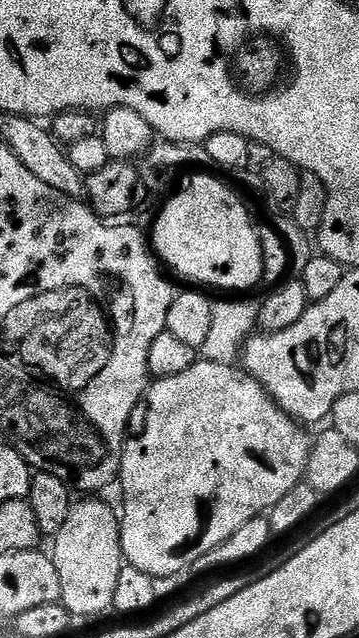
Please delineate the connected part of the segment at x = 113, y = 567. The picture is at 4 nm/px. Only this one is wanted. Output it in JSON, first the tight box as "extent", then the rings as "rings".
{"extent":[53,499,125,618],"rings":[[[79,499],[74,502],[69,511],[69,519],[61,527],[61,531],[53,538],[55,550],[55,566],[57,575],[61,575],[61,595],[59,601],[70,611],[72,618],[79,617],[99,617],[106,609],[113,606],[113,595],[117,595],[117,578],[121,576],[121,571],[125,564],[123,556],[123,544],[119,538],[120,518],[99,499]]]}

